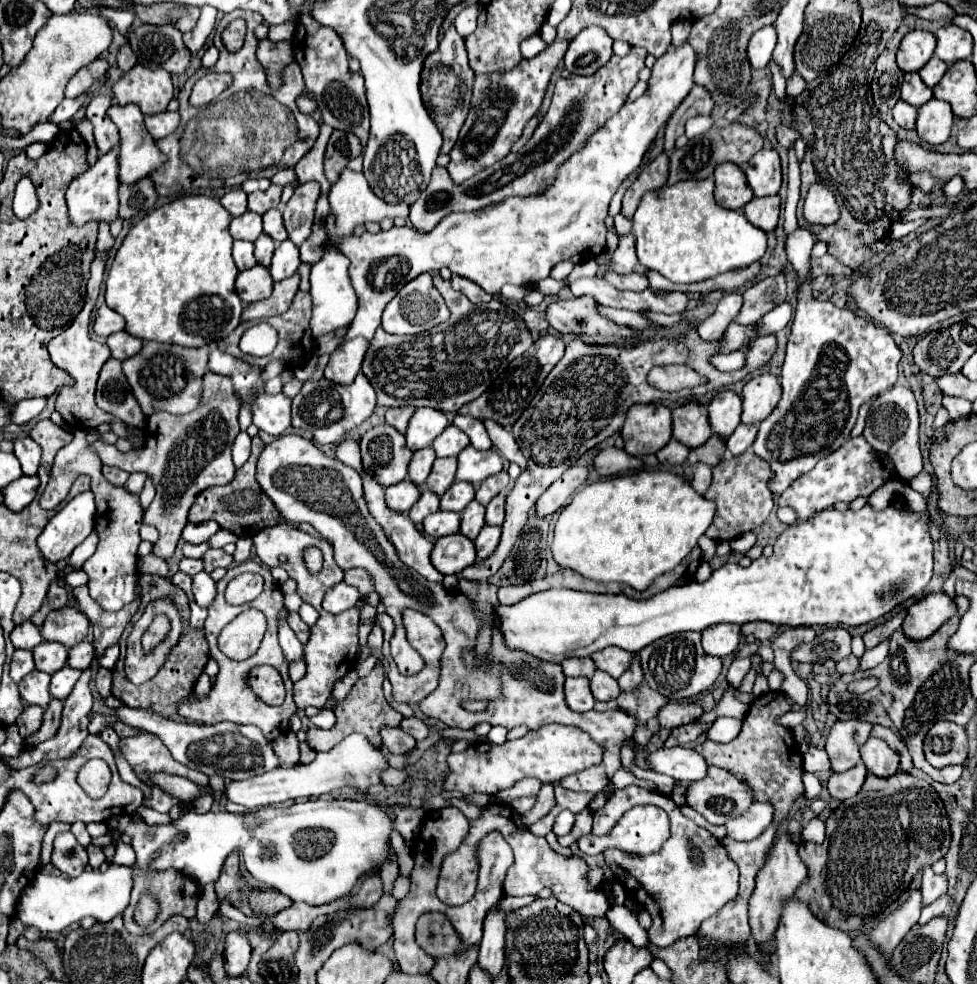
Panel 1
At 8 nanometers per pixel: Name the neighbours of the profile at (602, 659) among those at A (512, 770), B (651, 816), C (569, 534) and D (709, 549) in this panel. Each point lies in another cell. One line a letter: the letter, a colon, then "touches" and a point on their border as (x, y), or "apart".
A: apart
B: apart
C: apart
D: apart

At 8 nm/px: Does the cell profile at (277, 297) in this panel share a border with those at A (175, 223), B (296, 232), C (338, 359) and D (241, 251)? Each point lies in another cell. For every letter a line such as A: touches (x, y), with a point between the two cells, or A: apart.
A: touches (241, 312)
B: apart
C: apart
D: apart

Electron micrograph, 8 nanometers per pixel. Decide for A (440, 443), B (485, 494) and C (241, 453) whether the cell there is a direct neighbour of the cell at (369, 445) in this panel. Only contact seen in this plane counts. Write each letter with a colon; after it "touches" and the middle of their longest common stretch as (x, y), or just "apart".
A: apart
B: apart
C: apart

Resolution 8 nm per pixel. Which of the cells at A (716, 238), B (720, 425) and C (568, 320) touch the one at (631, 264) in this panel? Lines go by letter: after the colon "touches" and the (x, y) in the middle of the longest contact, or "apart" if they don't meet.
A: touches (636, 254)
B: apart
C: apart

